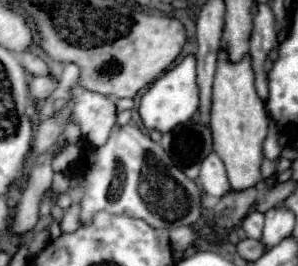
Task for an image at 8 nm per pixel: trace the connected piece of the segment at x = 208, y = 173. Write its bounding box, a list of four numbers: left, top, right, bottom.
[199,152,229,198]

